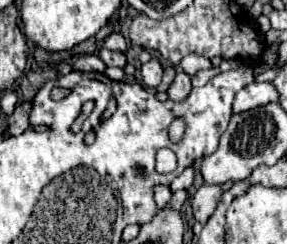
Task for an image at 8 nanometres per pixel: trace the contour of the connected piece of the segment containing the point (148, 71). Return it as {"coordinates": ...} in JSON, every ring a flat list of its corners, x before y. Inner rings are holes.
{"coordinates":[[153,57,151,61,143,63,143,65,141,65,141,75,143,75,143,83,145,83,147,87,151,87,151,89,159,87,161,77,163,77,163,65,161,65,161,61]]}

